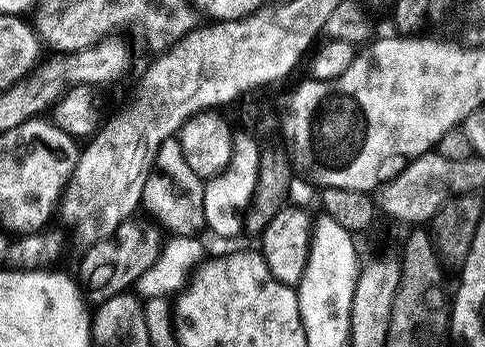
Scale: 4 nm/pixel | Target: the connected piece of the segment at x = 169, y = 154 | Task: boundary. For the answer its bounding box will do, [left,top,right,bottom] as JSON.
[141,137,207,236]

